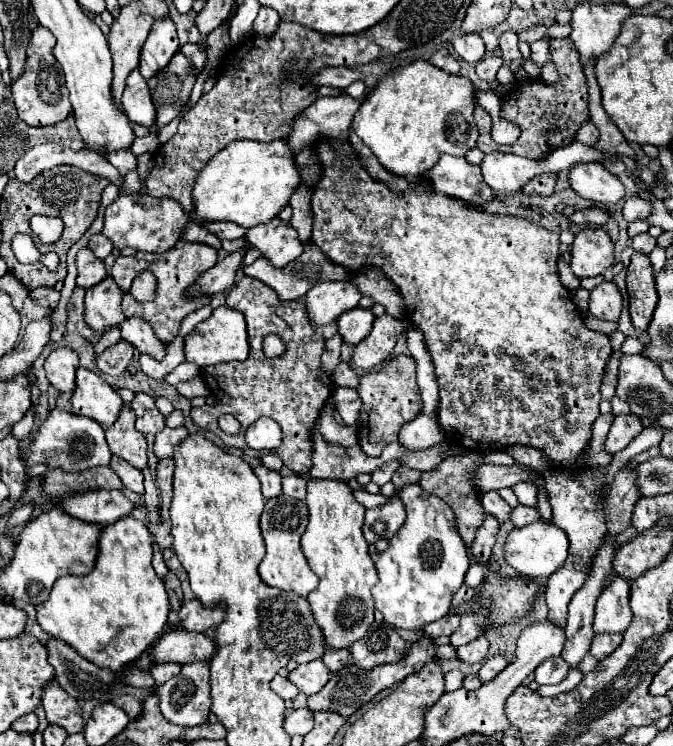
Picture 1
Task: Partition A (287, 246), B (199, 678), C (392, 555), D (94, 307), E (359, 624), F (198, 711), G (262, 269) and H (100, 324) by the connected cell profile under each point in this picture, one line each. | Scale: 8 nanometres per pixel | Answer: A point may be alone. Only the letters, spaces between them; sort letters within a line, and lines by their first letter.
A
B F
C
D H
E
G

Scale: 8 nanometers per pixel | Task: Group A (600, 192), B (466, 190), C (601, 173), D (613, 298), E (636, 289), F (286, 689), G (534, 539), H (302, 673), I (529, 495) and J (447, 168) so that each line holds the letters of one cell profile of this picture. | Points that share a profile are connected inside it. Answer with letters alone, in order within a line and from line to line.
A C
B J
D
E
F
G
H
I

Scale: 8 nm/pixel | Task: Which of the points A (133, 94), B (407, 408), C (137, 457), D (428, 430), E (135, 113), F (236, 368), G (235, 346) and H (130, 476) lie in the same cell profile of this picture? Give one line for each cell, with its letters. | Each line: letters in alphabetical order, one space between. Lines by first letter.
A E
B
C
D
F
G
H

